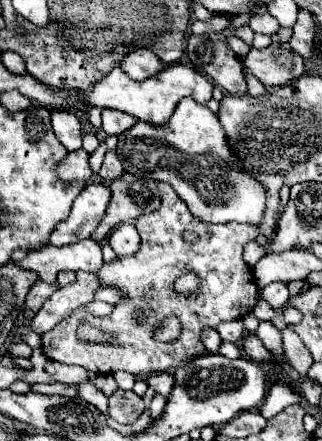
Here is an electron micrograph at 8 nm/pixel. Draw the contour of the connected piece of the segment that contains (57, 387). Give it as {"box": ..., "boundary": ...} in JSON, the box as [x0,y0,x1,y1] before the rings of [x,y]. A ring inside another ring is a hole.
{"box":[31,384,77,396],"boundary":[[[33,384],[31,390],[33,390],[33,392],[39,392],[39,394],[77,396],[77,388],[75,388],[75,386],[67,386],[67,384]]]}

